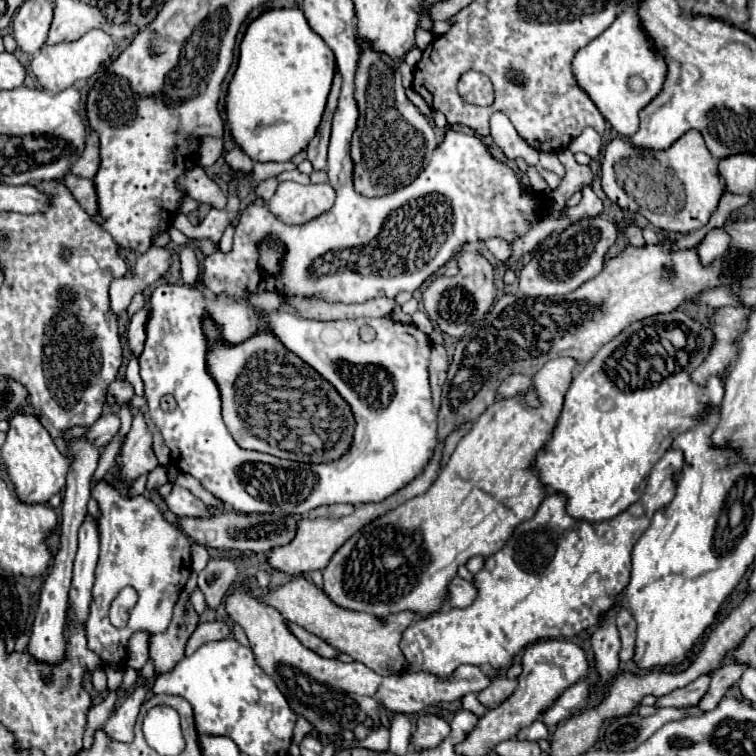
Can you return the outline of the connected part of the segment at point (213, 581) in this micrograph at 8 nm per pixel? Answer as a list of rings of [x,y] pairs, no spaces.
[[[216,557],[210,559],[208,565],[198,573],[198,587],[206,597],[206,605],[216,611],[222,603],[230,585],[238,579],[238,571],[232,559]]]

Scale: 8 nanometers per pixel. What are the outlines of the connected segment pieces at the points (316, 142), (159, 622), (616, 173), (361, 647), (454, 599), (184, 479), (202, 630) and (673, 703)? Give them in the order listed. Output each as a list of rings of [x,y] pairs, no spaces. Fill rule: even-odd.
[[[336,73],[334,83],[332,83],[332,91],[328,95],[328,103],[326,103],[326,111],[324,111],[322,123],[318,127],[318,133],[306,147],[308,161],[312,163],[314,171],[326,169],[326,151],[328,151],[328,139],[330,139],[330,123],[332,123],[332,115],[334,115],[334,109],[336,109],[336,103],[338,103],[338,93],[340,93],[340,75]]]
[[[104,481],[94,487],[92,497],[100,505],[100,561],[92,589],[90,617],[86,621],[88,647],[94,649],[104,663],[124,663],[126,643],[134,631],[148,631],[150,635],[166,631],[172,619],[172,607],[190,575],[192,543],[176,523],[168,523],[164,519],[160,507],[152,499],[128,499],[124,489],[120,489],[116,483]],[[126,585],[138,591],[138,605],[132,609],[128,625],[118,629],[108,619],[108,607],[116,593]],[[94,631],[98,631],[98,635]]]
[[[694,129],[664,151],[638,149],[622,137],[612,139],[604,151],[602,189],[620,209],[642,215],[654,227],[670,233],[688,233],[706,225],[722,195],[718,161]]]
[[[296,577],[294,581],[288,581],[282,587],[262,595],[262,601],[280,609],[284,619],[302,625],[310,633],[328,641],[338,651],[348,653],[354,661],[368,665],[372,671],[380,675],[400,673],[408,667],[408,661],[400,651],[400,637],[404,629],[416,619],[416,613],[412,611],[392,613],[386,619],[372,617],[370,613],[356,613],[352,609],[344,609],[336,605],[320,587],[316,587],[312,581],[306,581],[302,577]]]
[[[454,577],[448,585],[448,597],[446,597],[446,605],[448,607],[458,607],[458,609],[466,609],[476,597],[476,589],[470,581],[464,581],[462,577]]]
[[[180,473],[178,477],[176,477],[176,481],[174,481],[178,487],[184,487],[184,489],[188,489],[192,495],[196,495],[198,499],[202,499],[208,507],[218,507],[218,509],[222,509],[224,505],[220,503],[220,501],[216,501],[216,497],[212,497],[192,475],[186,475],[186,473]]]
[[[206,621],[206,623],[200,623],[196,627],[196,631],[190,635],[188,639],[188,645],[186,645],[186,655],[192,655],[198,647],[202,647],[204,643],[210,643],[210,641],[220,641],[220,639],[226,639],[230,635],[230,627],[224,623],[224,621]]]
[[[700,675],[698,679],[694,679],[692,683],[688,683],[686,687],[674,689],[672,693],[660,697],[656,701],[658,707],[680,707],[680,705],[696,705],[700,701],[700,697],[708,691],[710,685],[710,675]]]

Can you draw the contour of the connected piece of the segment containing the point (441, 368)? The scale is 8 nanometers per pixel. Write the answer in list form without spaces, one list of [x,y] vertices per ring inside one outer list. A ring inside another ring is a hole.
[[[432,345],[428,373],[430,373],[430,387],[432,387],[432,399],[436,409],[440,407],[440,393],[446,381],[446,371],[448,371],[448,357],[446,357],[444,345]]]

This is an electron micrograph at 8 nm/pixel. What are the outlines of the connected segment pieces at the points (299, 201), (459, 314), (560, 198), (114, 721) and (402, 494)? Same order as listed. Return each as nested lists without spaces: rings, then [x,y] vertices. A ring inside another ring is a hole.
[[[284,181],[268,201],[268,209],[286,225],[304,225],[334,205],[334,189],[328,183],[300,185]]]
[[[472,247],[464,249],[462,253],[462,267],[458,275],[446,277],[438,275],[428,283],[428,287],[422,293],[422,305],[434,323],[442,333],[450,337],[462,337],[474,323],[478,323],[494,303],[496,289],[494,289],[494,267],[484,257],[472,251]]]
[[[564,149],[558,153],[558,159],[560,163],[566,167],[566,177],[562,179],[562,183],[548,195],[548,205],[554,207],[554,209],[564,209],[566,207],[566,201],[582,189],[582,185],[590,185],[592,183],[592,171],[588,165],[578,165],[574,161],[574,155]]]
[[[140,683],[140,687],[134,687],[130,693],[124,695],[124,699],[116,707],[116,713],[104,725],[104,731],[108,733],[108,737],[124,743],[132,741],[132,727],[148,691],[150,691],[150,685]]]
[[[440,447],[436,449],[434,457],[430,459],[428,467],[424,469],[424,473],[420,477],[416,477],[414,481],[410,481],[404,489],[396,491],[394,495],[390,495],[388,499],[380,501],[380,503],[368,503],[368,505],[358,505],[356,511],[348,517],[340,517],[340,519],[306,519],[302,517],[298,521],[298,529],[296,529],[296,535],[294,539],[284,545],[284,547],[272,547],[266,555],[266,561],[272,569],[278,569],[286,575],[302,575],[302,573],[312,573],[316,569],[324,569],[324,565],[328,565],[330,557],[336,553],[336,549],[340,549],[340,545],[344,545],[348,541],[348,537],[352,537],[356,531],[360,531],[368,521],[374,521],[376,517],[384,515],[388,509],[396,509],[396,505],[402,505],[404,501],[424,493],[432,481],[438,477],[438,469],[440,469]]]

